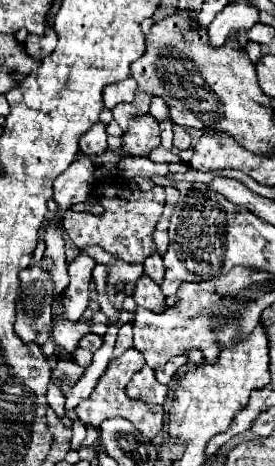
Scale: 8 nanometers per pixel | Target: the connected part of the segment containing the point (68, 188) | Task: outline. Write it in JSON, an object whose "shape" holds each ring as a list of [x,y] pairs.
{"shape":[[[81,155],[77,161],[69,165],[65,173],[57,177],[53,185],[53,199],[59,203],[59,217],[63,217],[63,211],[69,209],[73,203],[85,201],[85,197],[93,189],[93,171],[95,165],[89,161],[87,155]]]}

